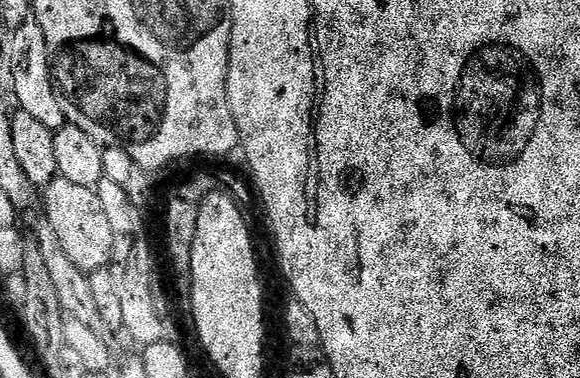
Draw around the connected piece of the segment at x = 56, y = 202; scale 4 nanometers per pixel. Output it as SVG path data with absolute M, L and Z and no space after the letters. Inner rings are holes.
M58 177L48 187L42 188L43 211L47 214L50 234L55 236L59 247L73 261L73 265L84 273L104 270L111 262L113 249L113 229L109 217L101 205L101 197L94 187L73 185Z

